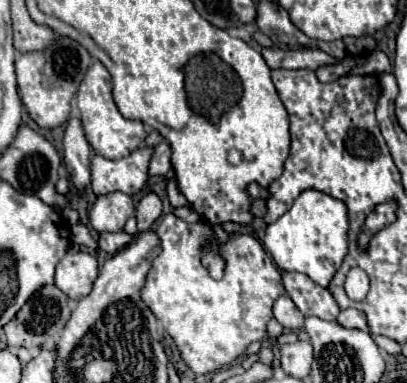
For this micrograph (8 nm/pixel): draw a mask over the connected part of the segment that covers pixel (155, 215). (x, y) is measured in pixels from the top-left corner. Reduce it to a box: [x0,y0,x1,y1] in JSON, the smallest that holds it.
[135,193,161,231]

